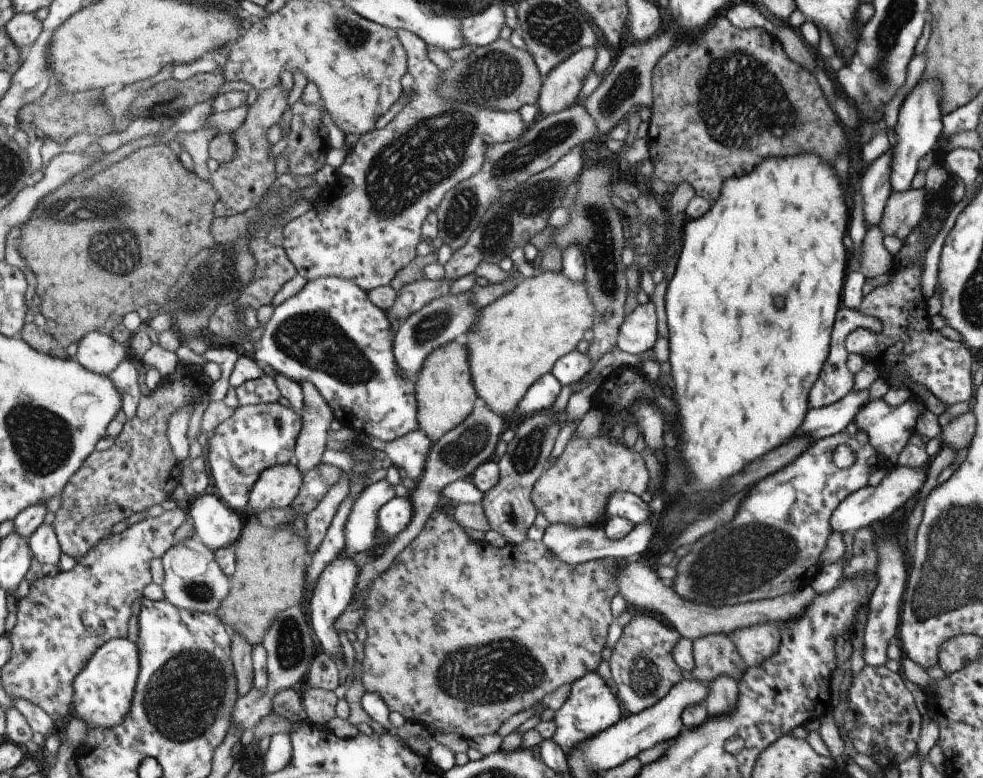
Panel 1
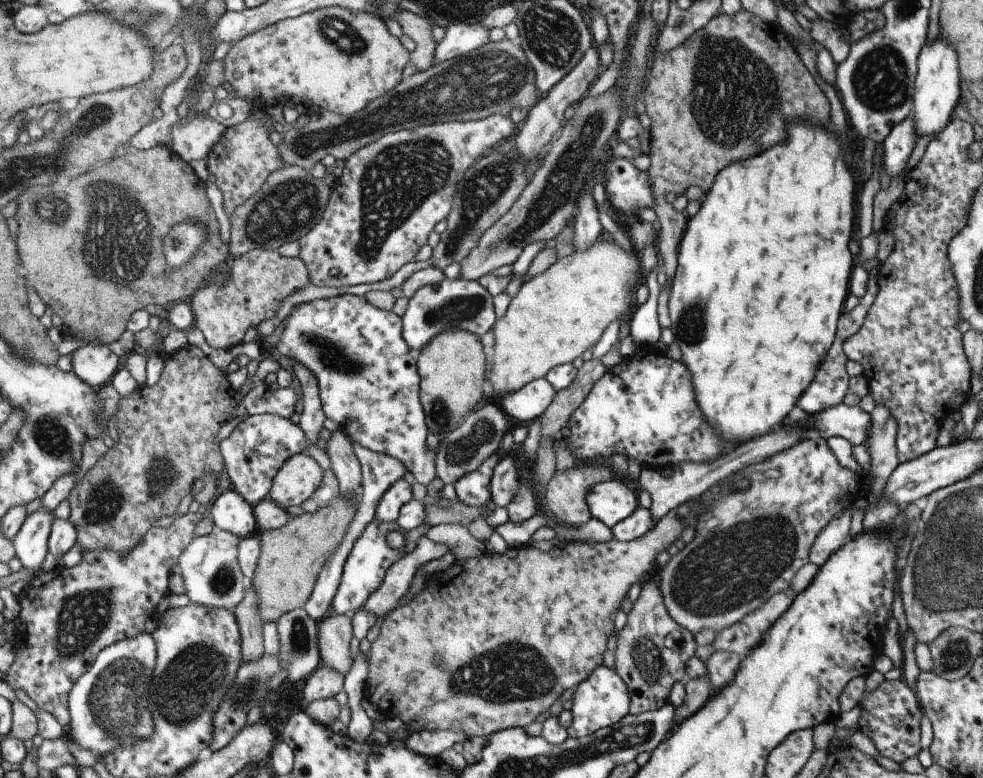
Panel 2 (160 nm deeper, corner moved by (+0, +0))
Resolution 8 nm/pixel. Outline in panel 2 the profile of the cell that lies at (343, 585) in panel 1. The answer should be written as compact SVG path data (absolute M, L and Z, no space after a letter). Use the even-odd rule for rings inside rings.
M373 519L365 525L342 564L339 590L332 604L333 613L341 613L346 609L358 609L363 606L368 596L381 584L386 570L400 558L403 558L404 545L399 549L393 549L385 542L385 534L391 530L399 530L395 521L387 522Z

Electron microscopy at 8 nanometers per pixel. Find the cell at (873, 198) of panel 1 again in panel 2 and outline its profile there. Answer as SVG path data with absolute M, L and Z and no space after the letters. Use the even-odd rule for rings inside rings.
M911 117L891 127L889 134L882 140L883 162L888 178L904 172L903 168L914 146L916 130Z

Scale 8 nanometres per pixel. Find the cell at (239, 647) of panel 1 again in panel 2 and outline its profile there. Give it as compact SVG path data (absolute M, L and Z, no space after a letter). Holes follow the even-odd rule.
M249 581L245 598L234 608L238 618L238 625L242 632L243 660L256 661L265 653L264 625L266 620L262 617L260 609L260 592Z

